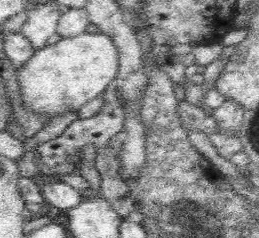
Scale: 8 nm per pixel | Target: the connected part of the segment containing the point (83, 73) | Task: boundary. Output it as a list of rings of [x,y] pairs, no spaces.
[[[88,33],[62,40],[36,50],[32,58],[16,70],[22,103],[39,116],[61,117],[76,112],[99,98],[118,76],[118,49],[112,37]]]

